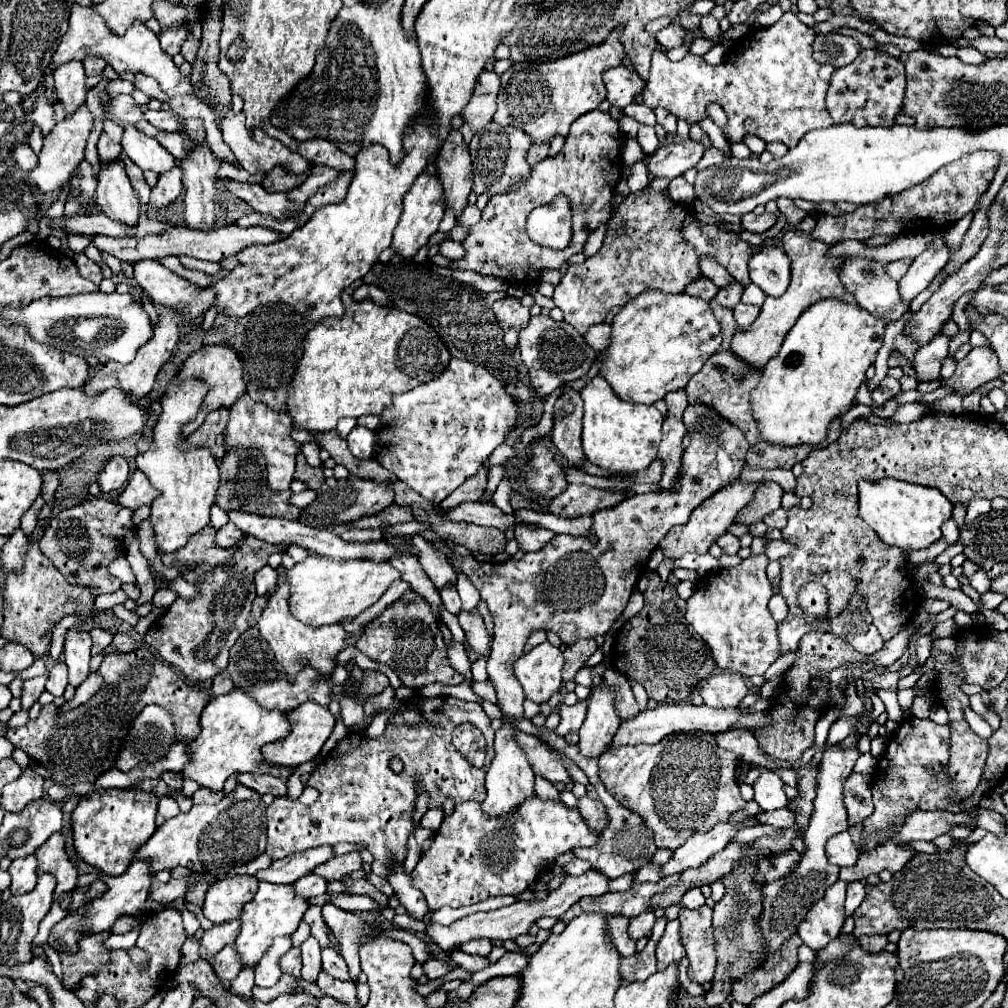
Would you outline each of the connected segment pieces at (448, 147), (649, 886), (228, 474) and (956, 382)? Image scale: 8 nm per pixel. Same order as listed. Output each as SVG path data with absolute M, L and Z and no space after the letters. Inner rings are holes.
M452 129L440 149L436 159L438 179L444 189L444 207L452 209L458 217L468 205L468 195L472 189L472 161L468 155L468 145L458 129Z
M638 883L638 887L632 885L628 891L606 893L606 895L600 895L600 899L596 899L596 897L594 899L582 899L582 901L578 901L578 905L570 907L570 911L566 911L560 917L560 921L570 923L580 913L590 913L590 911L634 917L634 915L640 915L642 911L646 911L650 899L656 893L660 893L658 883L644 883L644 885Z
M238 449L230 451L220 461L220 487L216 491L216 505L224 511L246 511L256 515L268 517L282 517L282 519L298 519L300 509L290 505L290 491L274 493L266 487L264 477L264 461L258 449Z
M974 347L962 361L958 361L954 375L950 379L942 379L940 383L954 389L956 395L966 397L986 381L996 379L1000 375L1002 371L996 353L988 347Z

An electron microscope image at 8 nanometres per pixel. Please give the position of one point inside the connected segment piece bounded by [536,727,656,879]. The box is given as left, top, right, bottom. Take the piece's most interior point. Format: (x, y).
(626, 844)

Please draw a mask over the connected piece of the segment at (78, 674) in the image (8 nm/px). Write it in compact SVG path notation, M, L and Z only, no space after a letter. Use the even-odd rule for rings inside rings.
M68 629L64 639L64 663L70 671L70 683L78 685L82 683L90 673L90 647L92 639L86 631Z

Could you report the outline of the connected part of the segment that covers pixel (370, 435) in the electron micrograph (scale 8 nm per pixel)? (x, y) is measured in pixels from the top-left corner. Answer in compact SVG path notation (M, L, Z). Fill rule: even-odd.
M354 427L350 435L346 437L348 447L356 459L372 459L374 443L376 443L376 433L366 429L366 427Z

